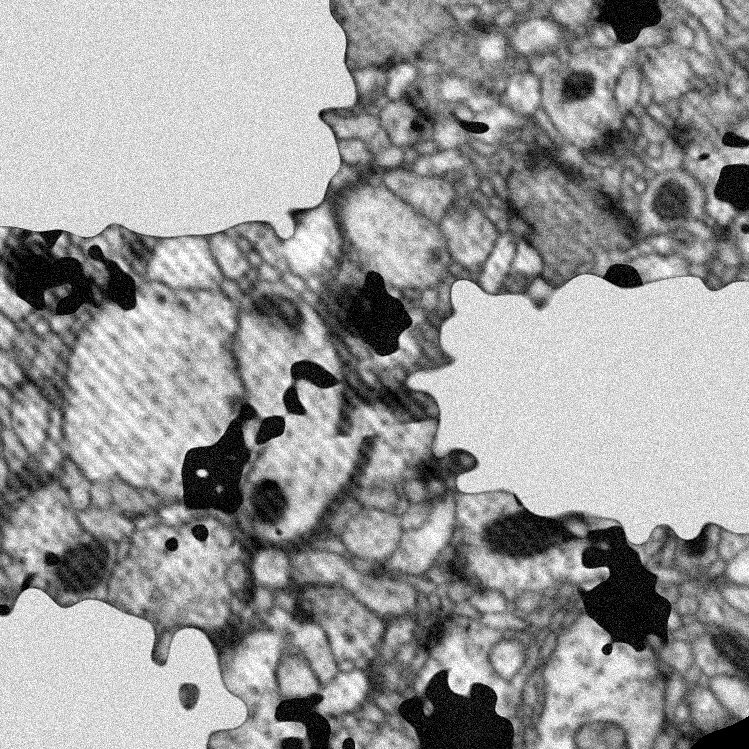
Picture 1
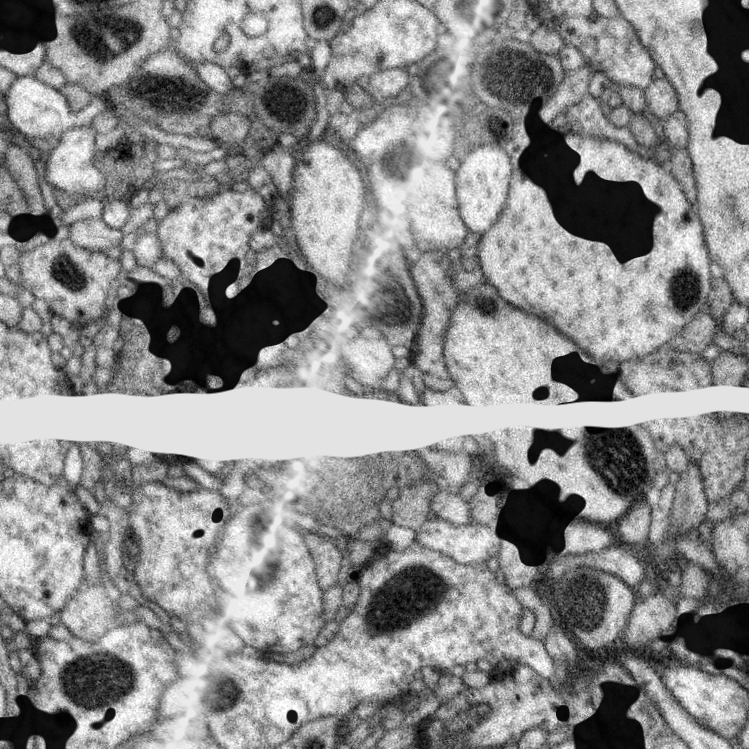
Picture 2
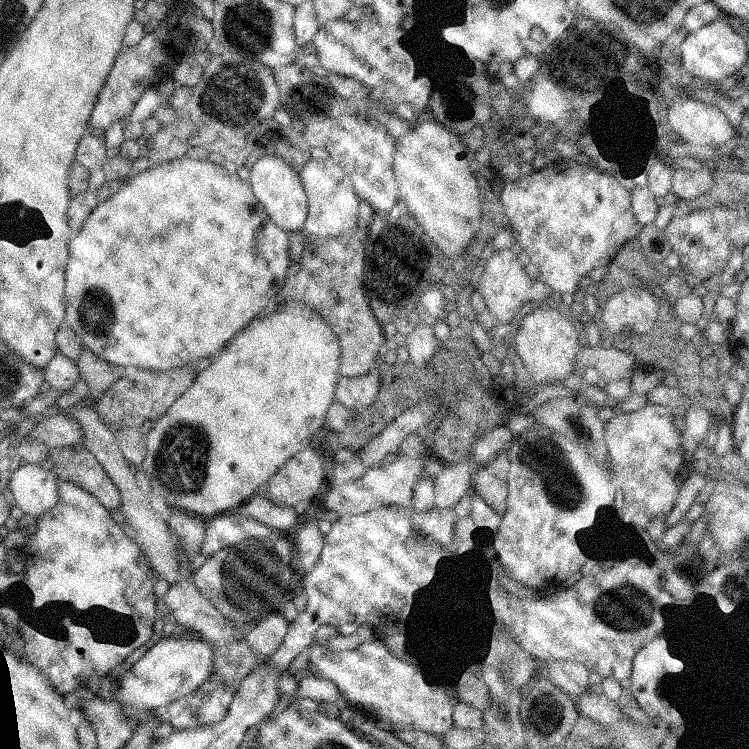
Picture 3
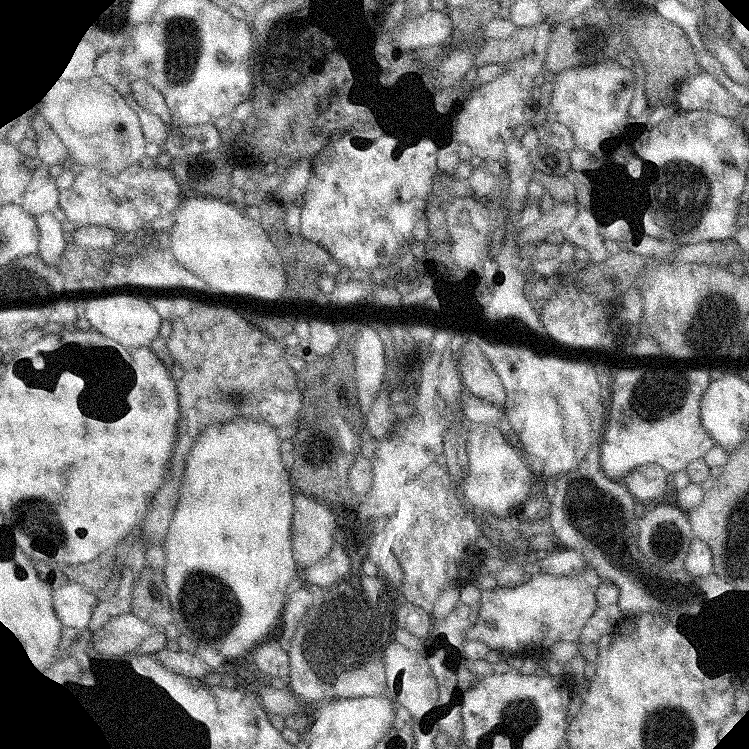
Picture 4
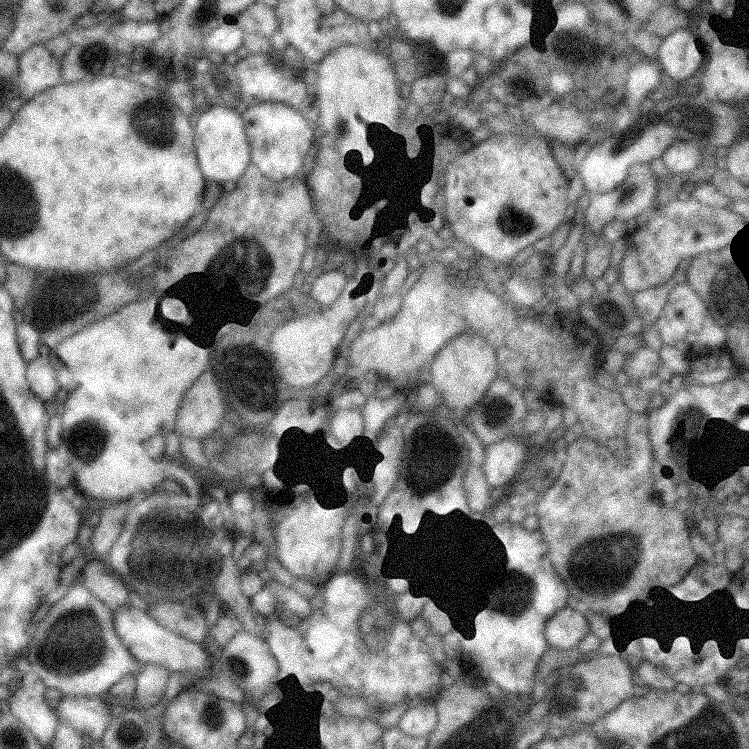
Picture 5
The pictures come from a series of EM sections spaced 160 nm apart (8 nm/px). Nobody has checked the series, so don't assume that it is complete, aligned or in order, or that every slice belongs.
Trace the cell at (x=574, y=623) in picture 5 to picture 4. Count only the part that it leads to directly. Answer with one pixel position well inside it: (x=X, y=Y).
(x=725, y=411)

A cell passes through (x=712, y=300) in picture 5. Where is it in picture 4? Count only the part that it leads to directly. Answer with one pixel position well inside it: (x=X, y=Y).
(x=668, y=55)

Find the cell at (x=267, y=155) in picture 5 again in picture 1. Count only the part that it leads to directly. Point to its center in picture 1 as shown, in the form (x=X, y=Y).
(x=232, y=262)

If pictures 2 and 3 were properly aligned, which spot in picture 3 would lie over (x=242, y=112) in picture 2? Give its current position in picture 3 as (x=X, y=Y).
(x=517, y=92)

